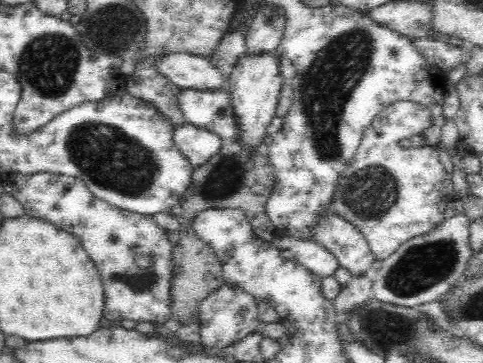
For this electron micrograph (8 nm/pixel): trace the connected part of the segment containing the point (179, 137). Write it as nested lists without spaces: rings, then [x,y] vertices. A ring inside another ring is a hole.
[[[188,123],[176,126],[175,147],[188,159],[195,169],[206,164],[221,151],[225,141],[217,134]]]

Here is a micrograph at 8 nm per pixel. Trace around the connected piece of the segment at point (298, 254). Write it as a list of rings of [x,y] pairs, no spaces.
[[[284,235],[274,237],[272,243],[281,251],[291,250],[294,253],[293,261],[303,264],[316,276],[333,277],[334,272],[338,270],[337,258],[314,241],[299,239],[294,235]]]

